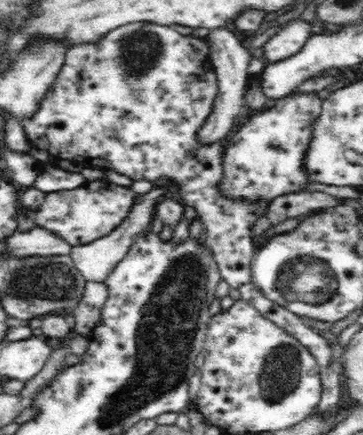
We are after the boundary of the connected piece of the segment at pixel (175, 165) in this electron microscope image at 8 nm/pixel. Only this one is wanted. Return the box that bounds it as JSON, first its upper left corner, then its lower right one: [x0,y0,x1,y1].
[21,22,341,417]

